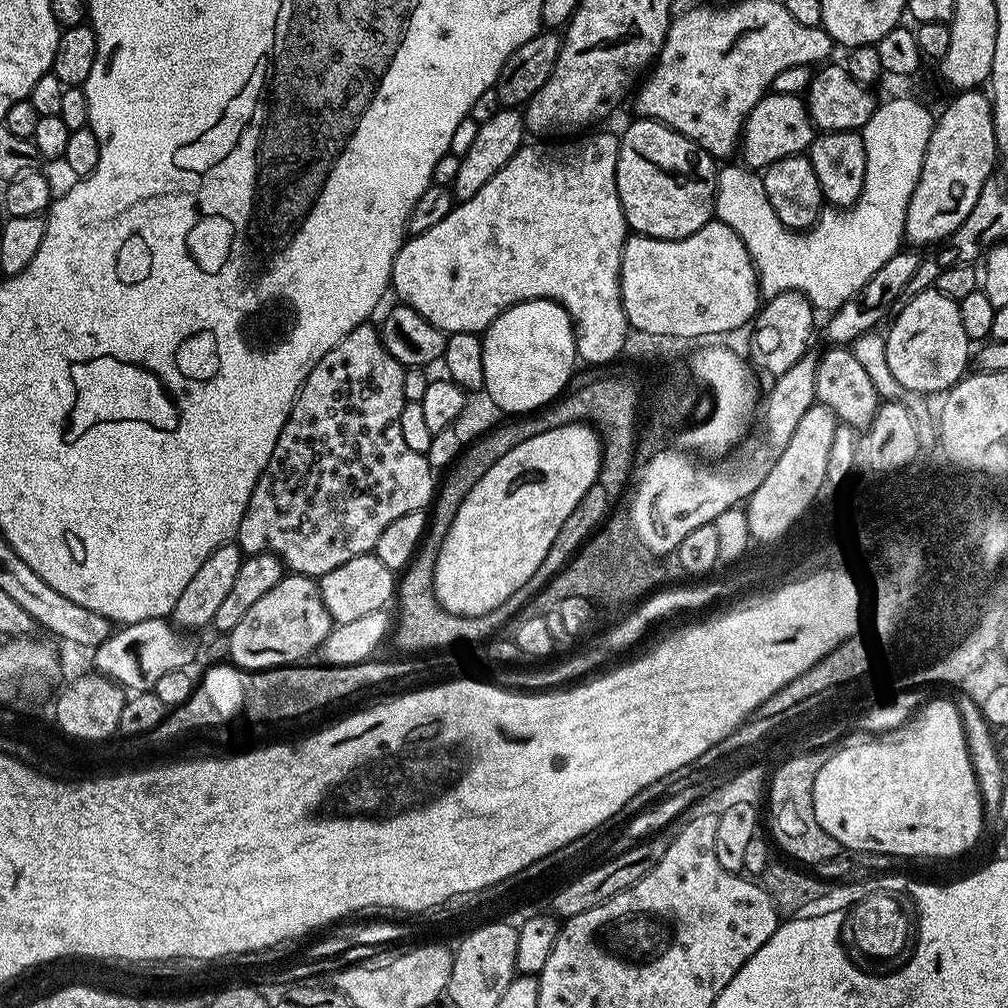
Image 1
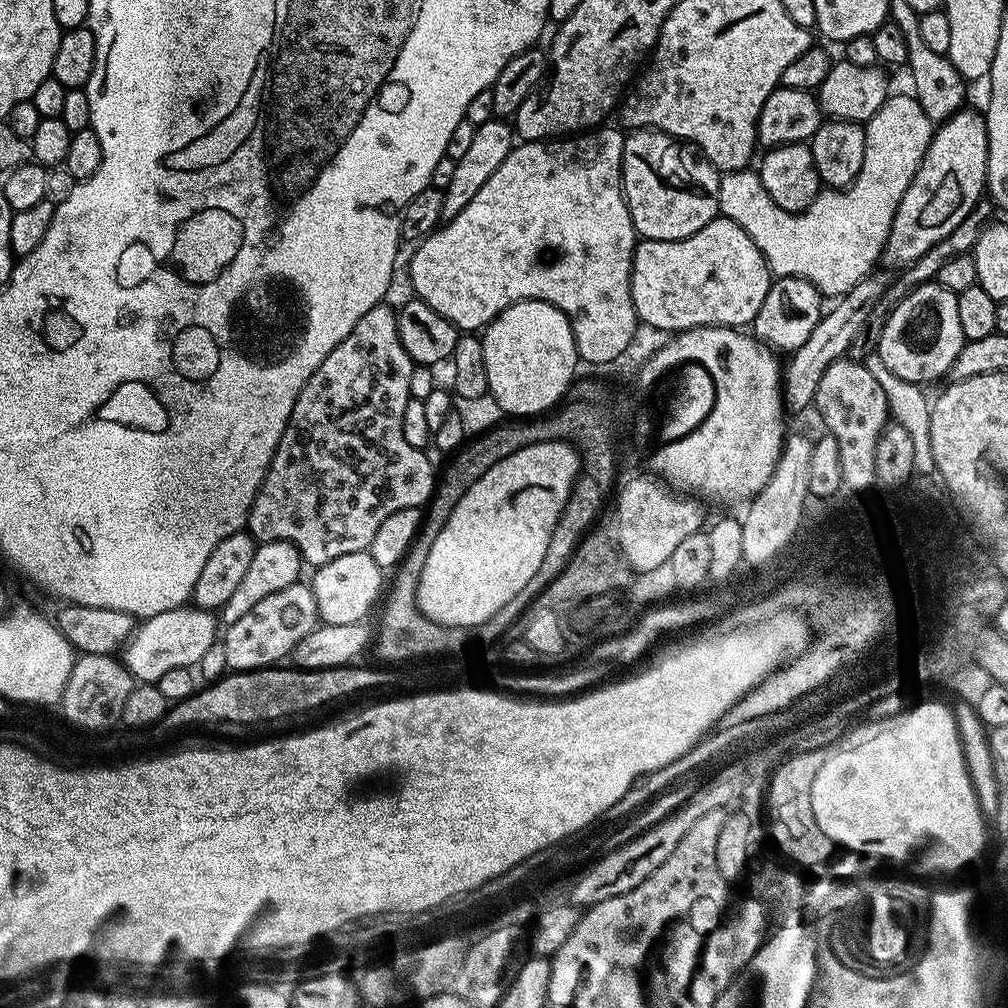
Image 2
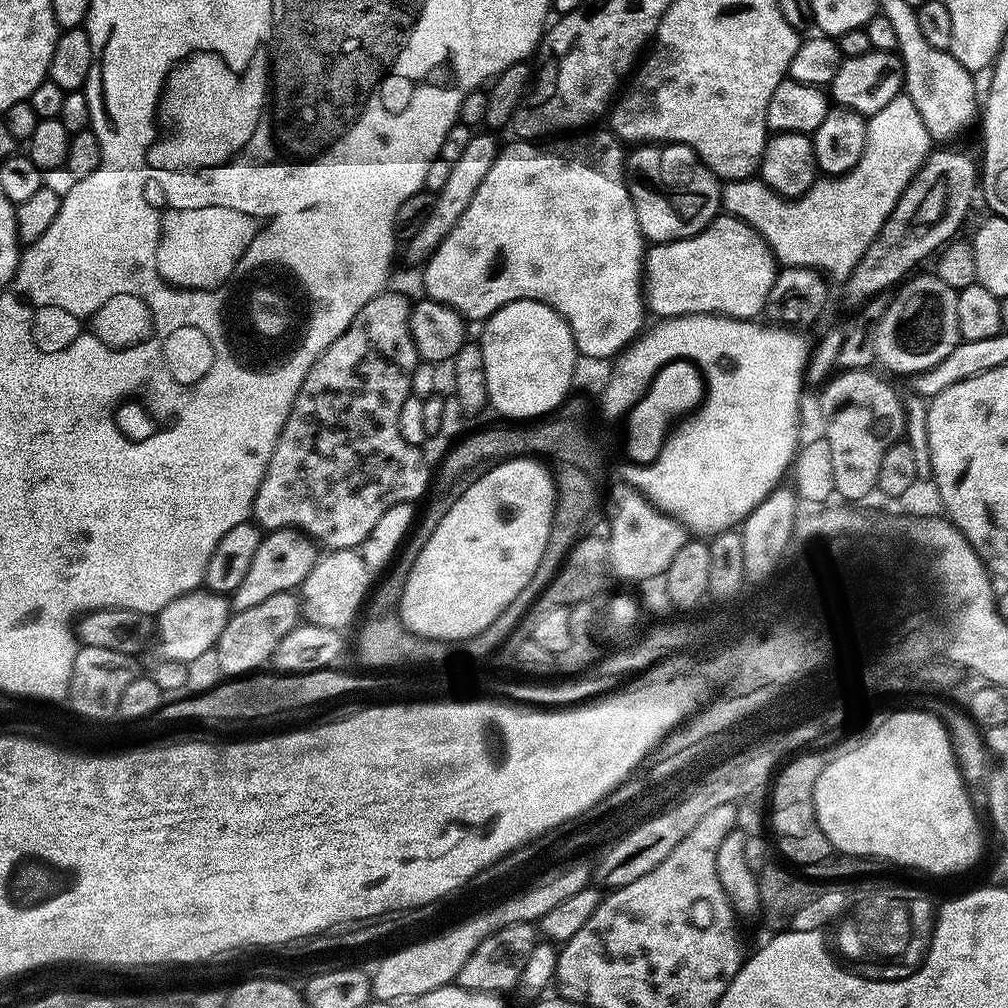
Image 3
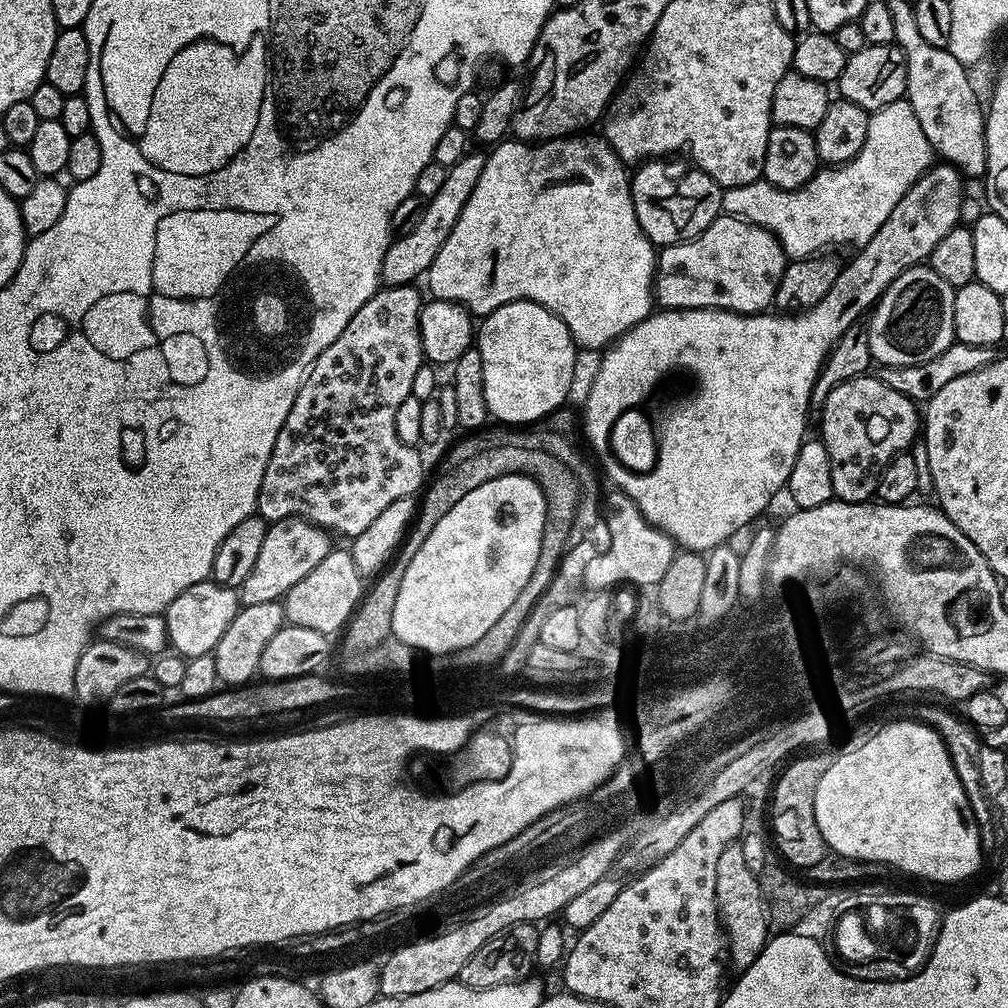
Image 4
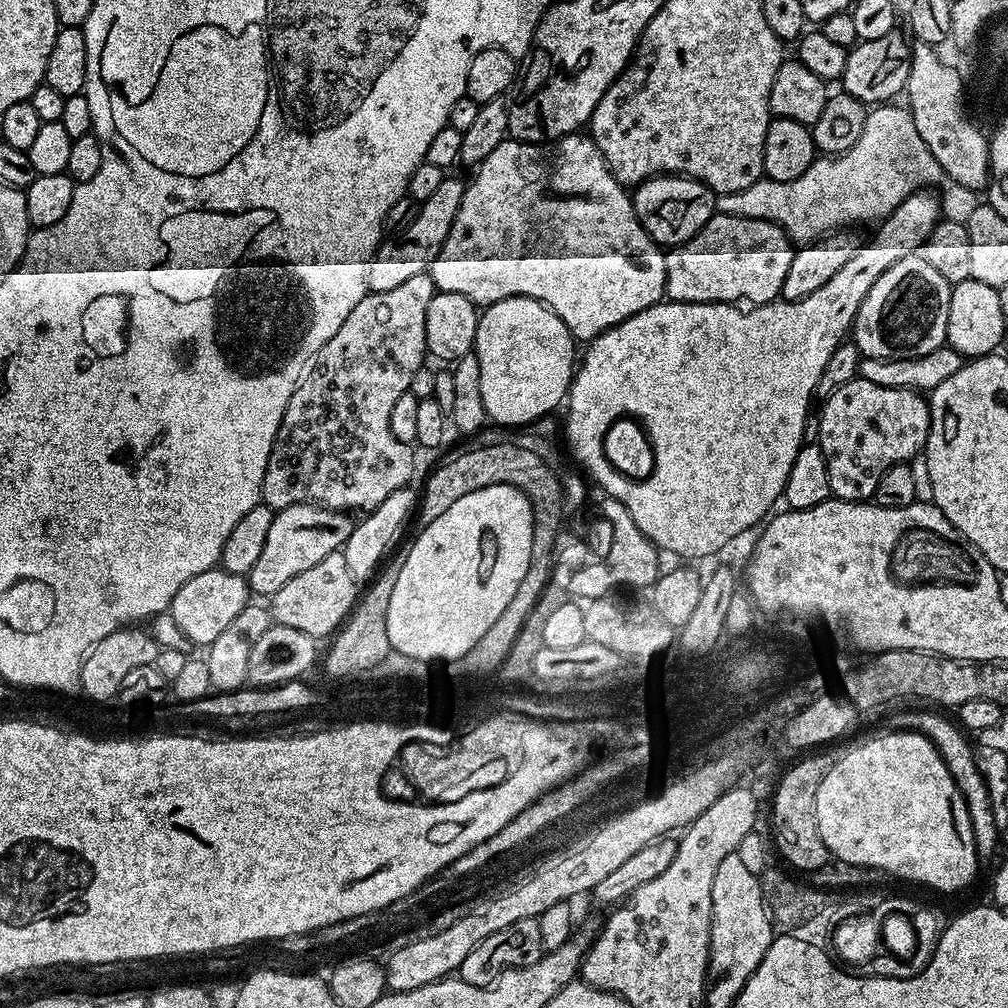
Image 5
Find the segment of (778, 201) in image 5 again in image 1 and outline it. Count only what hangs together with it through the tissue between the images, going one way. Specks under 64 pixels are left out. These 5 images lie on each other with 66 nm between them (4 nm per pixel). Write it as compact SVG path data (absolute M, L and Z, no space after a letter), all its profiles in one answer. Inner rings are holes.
M736 164L730 165L729 168L721 167L717 171L714 216L726 226L730 226L730 230L734 230L738 238L742 238L756 267L761 297L777 296L783 292L798 292L812 303L813 309L831 314L842 306L842 302L858 294L858 290L862 290L862 286L866 286L866 282L870 282L870 278L874 278L874 274L878 274L878 270L882 270L882 266L886 266L886 262L890 262L892 255L901 251L905 243L906 210L910 206L914 186L920 180L916 172L866 172L866 178L862 182L862 194L851 208L828 206L821 211L818 221L820 252L812 252L816 244L808 234L787 228L778 218L778 214L774 214L774 206L770 206L770 198L766 198L763 175L759 171Z

